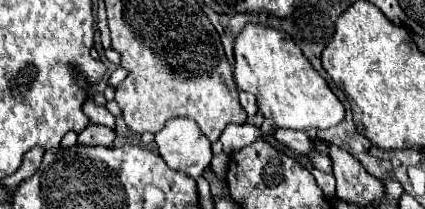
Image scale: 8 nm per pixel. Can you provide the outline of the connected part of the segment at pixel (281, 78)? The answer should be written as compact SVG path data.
M246 25L242 33L234 41L234 81L240 91L248 91L258 99L258 107L266 119L272 119L274 127L284 129L330 129L344 119L344 105L340 99L330 91L328 83L322 75L314 71L310 61L304 57L300 47L282 31L262 25Z

